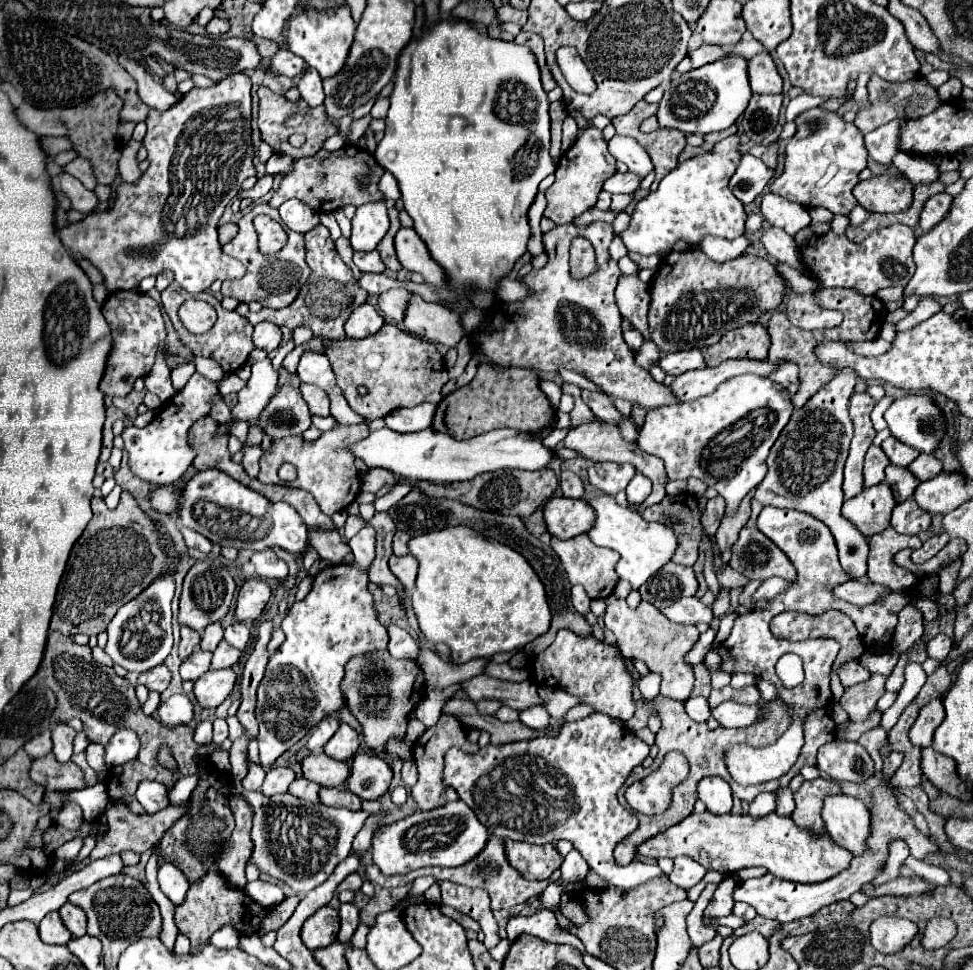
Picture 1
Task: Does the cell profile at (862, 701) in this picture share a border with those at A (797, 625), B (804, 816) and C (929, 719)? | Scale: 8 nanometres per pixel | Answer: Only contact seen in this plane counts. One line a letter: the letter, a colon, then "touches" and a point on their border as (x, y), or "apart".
A: touches (842, 695)
B: apart
C: apart

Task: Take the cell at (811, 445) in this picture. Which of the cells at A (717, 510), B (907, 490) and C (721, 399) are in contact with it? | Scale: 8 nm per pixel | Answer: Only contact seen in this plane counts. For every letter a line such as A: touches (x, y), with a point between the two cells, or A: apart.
A: apart
B: apart
C: touches (771, 448)

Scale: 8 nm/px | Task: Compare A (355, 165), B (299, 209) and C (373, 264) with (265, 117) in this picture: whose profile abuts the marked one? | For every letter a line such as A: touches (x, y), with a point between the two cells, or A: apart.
A: touches (307, 156)
B: apart
C: apart

